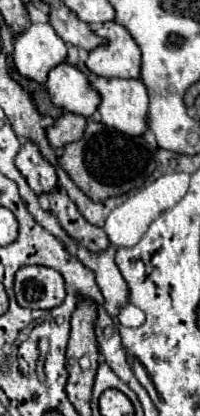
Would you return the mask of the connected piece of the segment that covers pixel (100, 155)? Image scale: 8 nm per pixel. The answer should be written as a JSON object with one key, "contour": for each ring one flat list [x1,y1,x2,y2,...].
{"contour":[[90,121,84,137,66,145,64,155,60,157,60,165,92,201,104,201,108,197,124,195,132,189,144,187,148,177,156,169,156,149,158,145,150,131,140,137,130,137,122,135,120,131,108,129,102,123]]}

